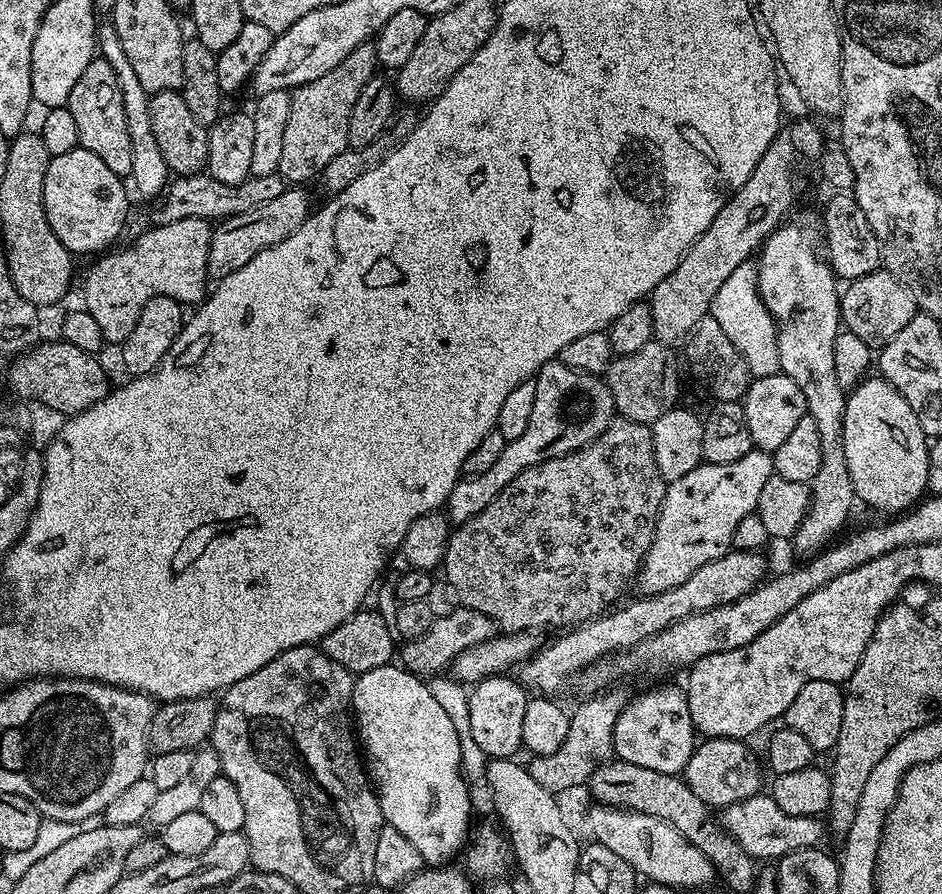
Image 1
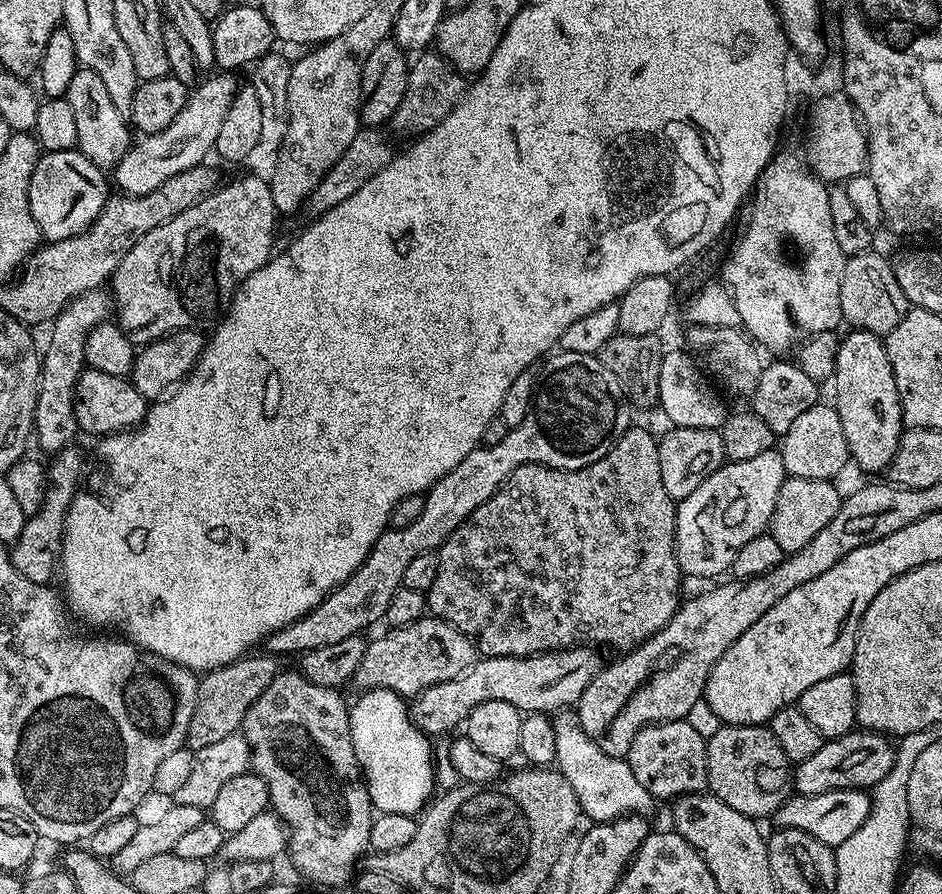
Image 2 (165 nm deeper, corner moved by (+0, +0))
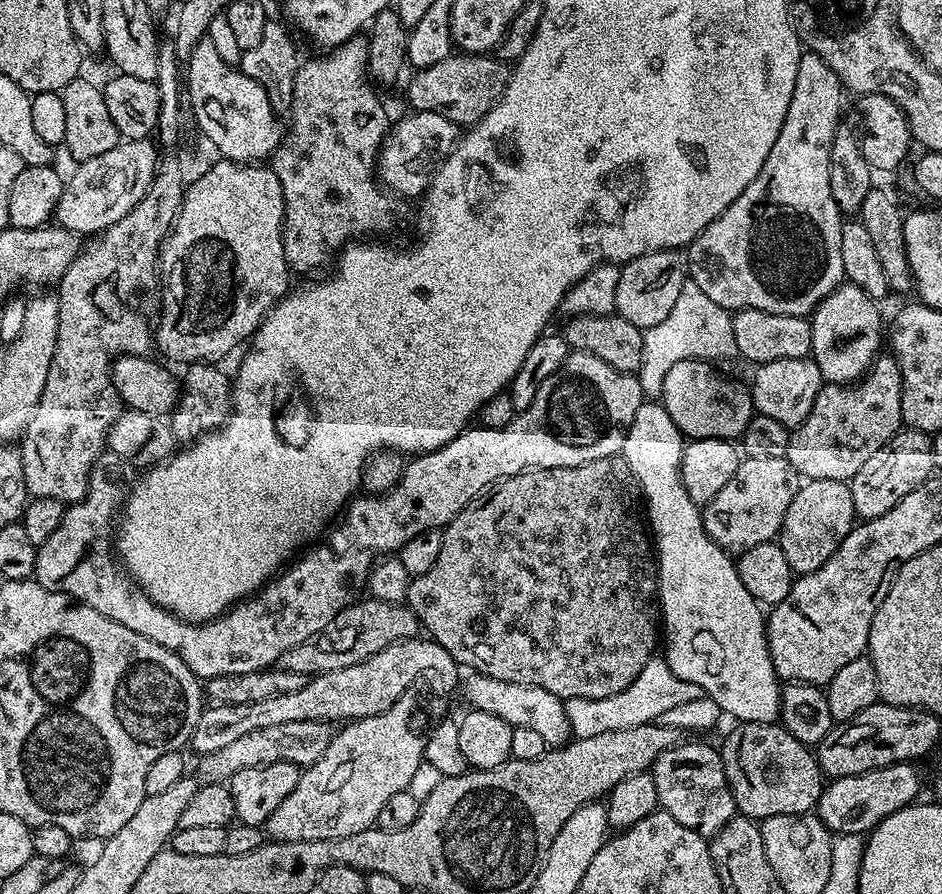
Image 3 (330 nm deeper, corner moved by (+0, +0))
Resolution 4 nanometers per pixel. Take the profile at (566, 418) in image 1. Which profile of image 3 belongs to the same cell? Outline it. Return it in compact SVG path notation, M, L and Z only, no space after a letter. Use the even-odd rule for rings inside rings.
M569 351L564 365L541 382L534 394L534 402L525 412L516 415L510 426L502 426L502 430L469 426L458 434L458 438L436 452L413 455L405 463L404 477L390 491L383 494L360 494L347 505L339 521L340 528L333 527L327 533L328 544L320 542L309 547L295 563L285 567L259 592L233 604L224 615L204 623L181 620L173 612L158 606L131 579L122 575L114 555L114 521L122 508L122 492L120 496L120 484L112 473L113 457L105 454L92 465L88 495L65 507L58 528L37 547L34 578L46 586L46 590L64 592L73 600L98 610L98 614L106 614L106 618L126 626L126 630L134 630L150 638L150 642L166 646L166 650L178 654L178 658L182 658L182 662L186 662L186 666L201 681L207 682L219 676L254 674L279 665L286 650L298 646L298 642L313 639L327 624L335 621L350 600L348 576L367 577L377 558L399 553L400 548L418 534L435 528L443 529L471 500L487 492L496 481L526 472L529 468L582 466L598 458L617 455L624 447L624 439L629 426L634 422L634 414L638 414L645 400L640 381L633 373L614 370L614 366L606 366L602 358L594 358L594 354Z

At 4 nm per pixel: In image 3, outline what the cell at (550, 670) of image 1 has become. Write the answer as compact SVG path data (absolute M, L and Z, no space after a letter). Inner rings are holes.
M412 694L399 696L394 706L382 710L382 714L353 720L341 728L344 729L341 732L339 729L333 735L322 758L318 758L318 762L307 765L301 771L298 786L294 786L294 791L287 796L286 802L282 802L282 806L278 806L274 814L270 814L266 832L273 841L337 840L373 827L382 806L386 806L386 801L393 794L405 791L414 778L414 770L418 770L418 766L425 763L424 712Z

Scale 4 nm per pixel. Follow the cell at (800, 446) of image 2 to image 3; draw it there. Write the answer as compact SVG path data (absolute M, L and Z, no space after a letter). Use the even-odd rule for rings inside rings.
M891 354L877 355L866 375L855 384L825 383L810 414L791 429L787 459L804 480L851 481L858 470L891 436L901 431L902 374Z

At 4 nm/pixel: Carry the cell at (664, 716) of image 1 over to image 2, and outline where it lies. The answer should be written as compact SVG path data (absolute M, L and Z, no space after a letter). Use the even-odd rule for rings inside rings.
M687 719L665 720L662 724L648 724L634 738L626 757L634 778L646 786L657 801L675 801L681 796L703 793L708 787L708 746L706 736Z

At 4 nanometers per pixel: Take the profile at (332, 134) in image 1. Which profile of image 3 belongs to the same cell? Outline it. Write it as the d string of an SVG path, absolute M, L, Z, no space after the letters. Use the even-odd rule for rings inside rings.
M363 35L353 36L351 40L344 44L335 45L325 56L316 56L313 60L308 60L299 65L294 78L294 90L292 91L292 125L287 125L283 133L280 145L276 147L274 155L270 160L270 167L278 174L278 182L282 182L282 198L284 199L284 257L289 269L296 272L312 272L315 268L320 268L324 263L331 261L339 253L345 244L353 238L360 238L363 232L388 232L396 224L396 219L400 216L401 201L393 193L385 190L378 183L378 157L380 154L380 144L384 141L384 135L388 133L390 119L388 112L384 109L384 104L372 93L373 85L370 83L368 75L368 42Z

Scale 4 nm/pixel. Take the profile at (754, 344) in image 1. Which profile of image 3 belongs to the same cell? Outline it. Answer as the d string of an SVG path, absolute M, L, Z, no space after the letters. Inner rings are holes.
M690 278L685 279L674 307L658 326L643 329L642 367L638 379L645 397L656 398L664 391L664 376L674 366L674 362L683 360L728 360L737 355L734 342L734 326L729 309L718 306Z

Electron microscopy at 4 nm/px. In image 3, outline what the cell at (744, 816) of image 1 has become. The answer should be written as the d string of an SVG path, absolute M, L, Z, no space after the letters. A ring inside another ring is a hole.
M912 762L891 764L853 776L837 776L823 785L815 815L828 827L828 831L842 836L867 834L890 814L913 803L920 792L920 772Z

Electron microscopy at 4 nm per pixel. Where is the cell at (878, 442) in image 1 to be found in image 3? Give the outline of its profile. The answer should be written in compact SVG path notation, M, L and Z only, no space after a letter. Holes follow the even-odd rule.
M843 283L810 313L811 360L829 384L855 384L872 367L880 348L880 308L873 297L858 286Z

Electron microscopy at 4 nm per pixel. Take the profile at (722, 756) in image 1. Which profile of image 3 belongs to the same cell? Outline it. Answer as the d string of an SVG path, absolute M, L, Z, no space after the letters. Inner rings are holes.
M739 723L725 738L723 746L720 746L720 753L737 811L748 819L761 820L792 813L805 815L815 809L821 798L824 775L813 751L807 745L799 743L779 723Z

